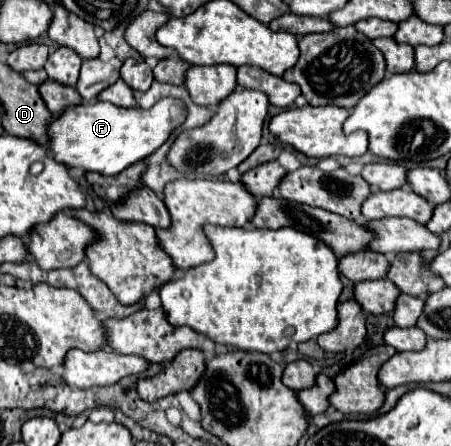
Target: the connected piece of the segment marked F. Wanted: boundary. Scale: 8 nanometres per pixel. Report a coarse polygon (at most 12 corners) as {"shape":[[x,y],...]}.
{"shape":[[70,106],[48,128],[70,168],[116,176],[186,120],[150,110]]}

